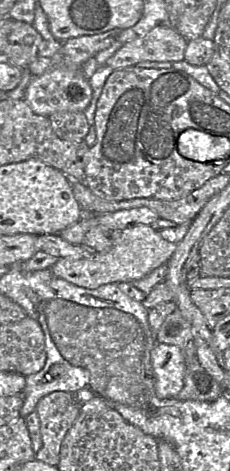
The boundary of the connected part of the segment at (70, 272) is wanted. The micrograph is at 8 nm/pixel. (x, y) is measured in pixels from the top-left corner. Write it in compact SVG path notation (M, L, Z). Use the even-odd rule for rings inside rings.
M137 225L121 231L113 247L106 253L94 253L79 259L58 258L50 268L53 274L78 287L96 289L105 284L133 282L167 264L178 244L163 239L153 226Z

